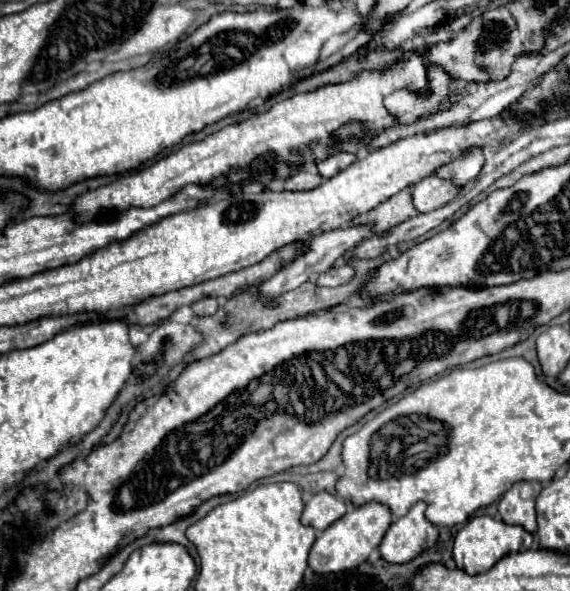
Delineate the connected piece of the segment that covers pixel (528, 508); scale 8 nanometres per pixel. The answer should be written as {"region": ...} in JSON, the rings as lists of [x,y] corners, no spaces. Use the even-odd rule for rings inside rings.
{"region":[[[516,482],[498,502],[498,512],[506,524],[520,524],[528,532],[536,532],[534,502],[540,494],[540,482]]]}

